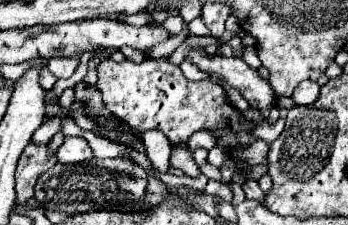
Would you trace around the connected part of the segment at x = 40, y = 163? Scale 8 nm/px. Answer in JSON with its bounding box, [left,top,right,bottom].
[16,144,56,200]

